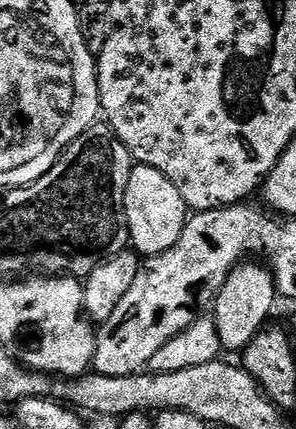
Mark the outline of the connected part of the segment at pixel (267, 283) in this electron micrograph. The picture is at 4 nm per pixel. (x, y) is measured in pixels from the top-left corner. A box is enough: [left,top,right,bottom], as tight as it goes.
[212,261,276,352]

